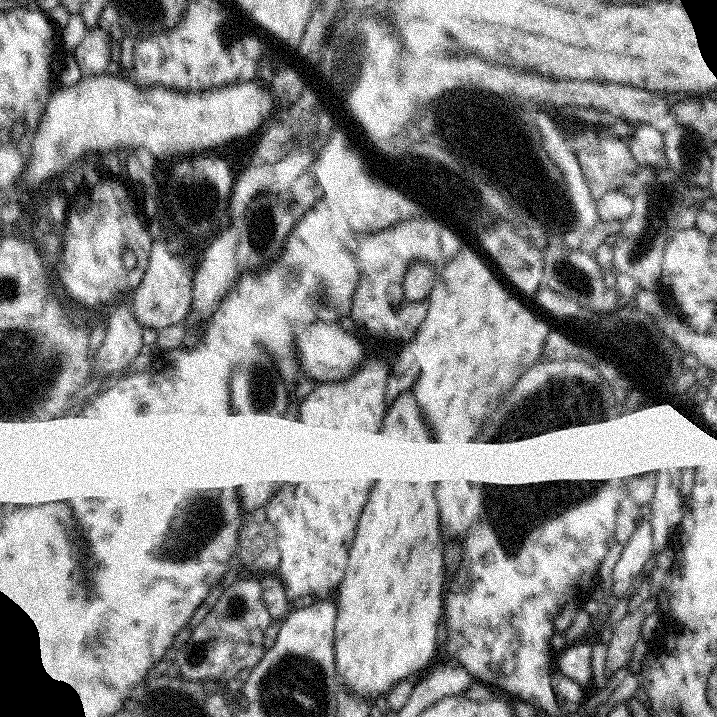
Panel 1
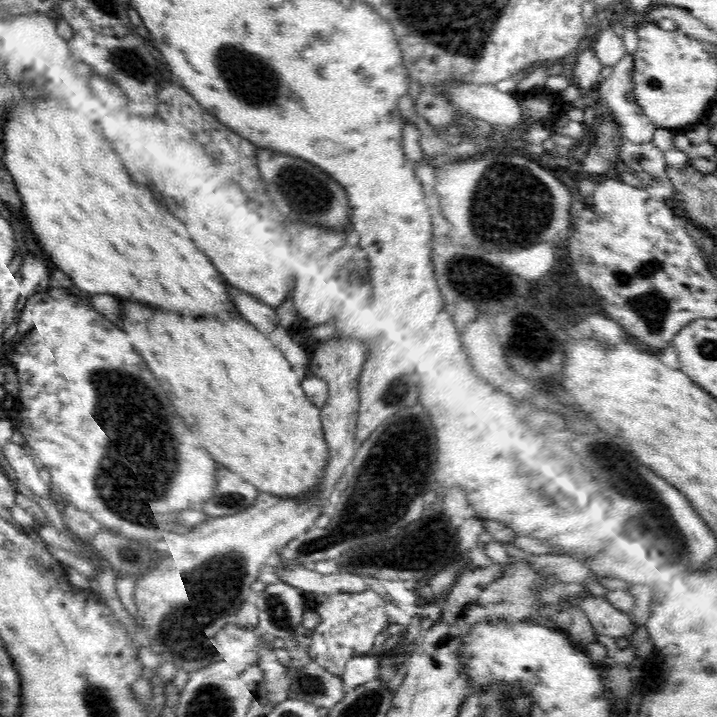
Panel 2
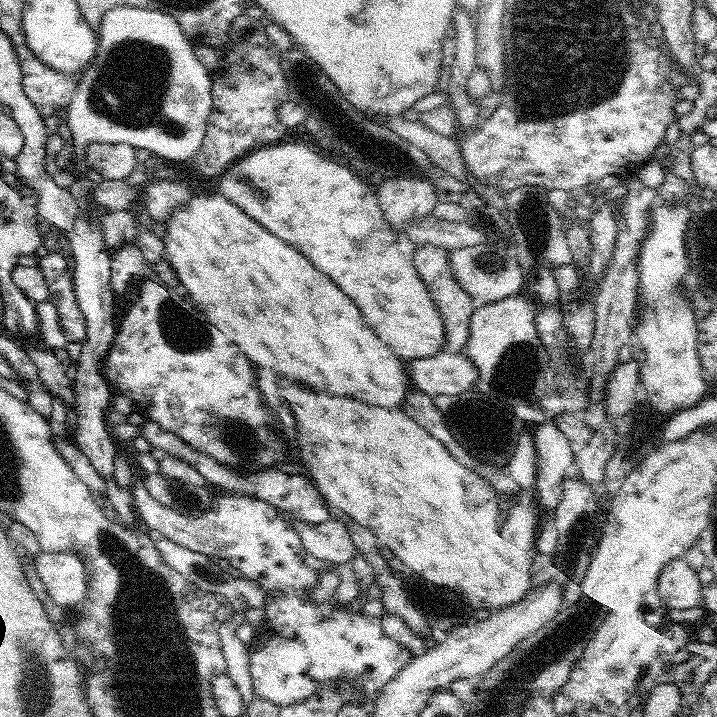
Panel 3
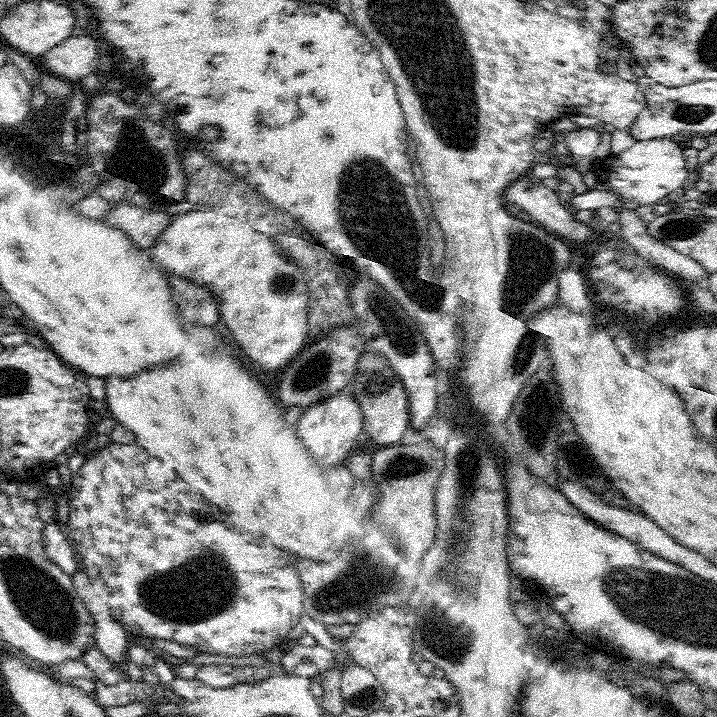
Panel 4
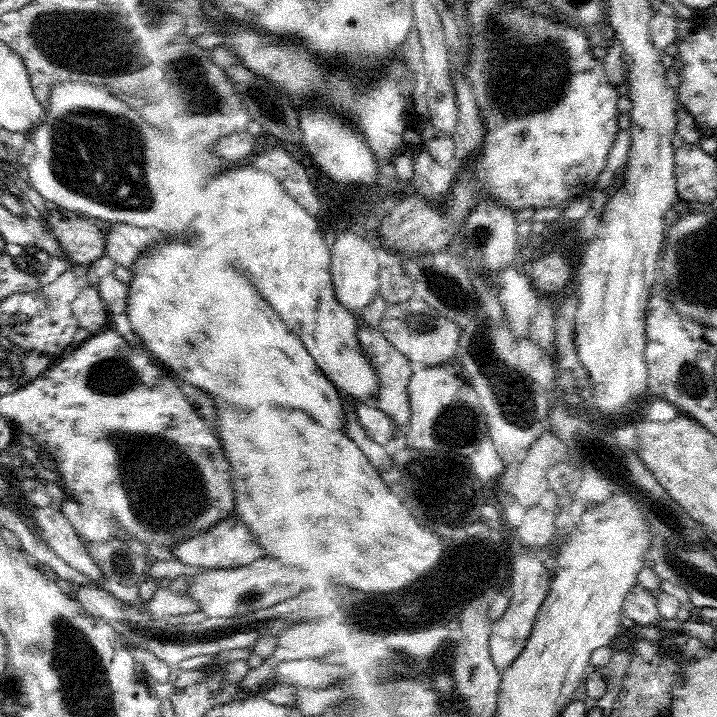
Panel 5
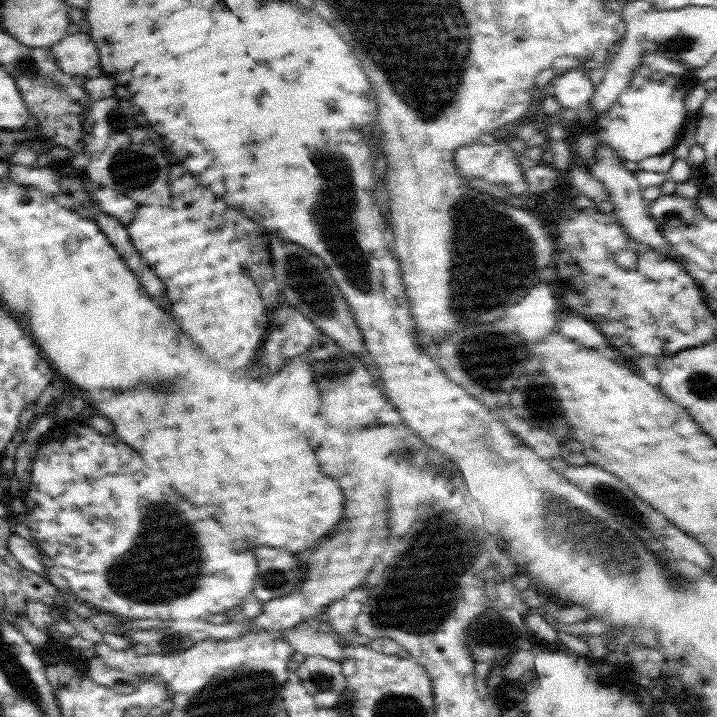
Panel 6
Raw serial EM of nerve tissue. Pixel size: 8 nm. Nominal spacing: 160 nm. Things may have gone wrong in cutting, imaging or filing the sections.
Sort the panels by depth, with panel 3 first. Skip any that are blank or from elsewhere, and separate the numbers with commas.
3, 5, 1, 2, 6, 4

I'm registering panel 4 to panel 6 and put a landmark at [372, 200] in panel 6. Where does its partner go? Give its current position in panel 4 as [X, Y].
[424, 229]

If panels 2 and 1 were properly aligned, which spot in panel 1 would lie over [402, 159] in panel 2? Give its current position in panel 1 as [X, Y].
[204, 320]

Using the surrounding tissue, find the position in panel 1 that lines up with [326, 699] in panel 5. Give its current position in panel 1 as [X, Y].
[643, 225]

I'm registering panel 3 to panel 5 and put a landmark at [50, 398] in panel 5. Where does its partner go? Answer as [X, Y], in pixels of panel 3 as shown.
[119, 361]

